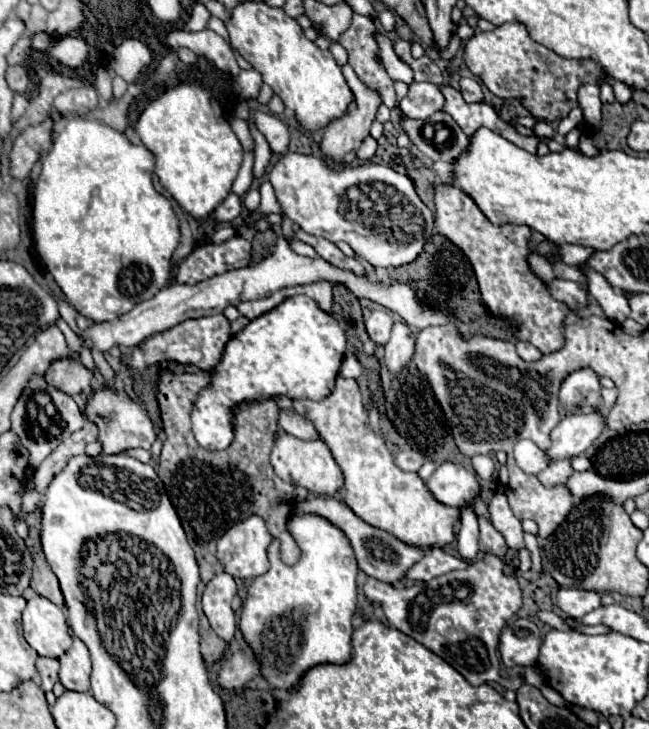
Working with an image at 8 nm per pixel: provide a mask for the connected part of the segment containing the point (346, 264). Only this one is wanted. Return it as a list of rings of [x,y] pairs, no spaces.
[[[297,230],[297,232],[293,234],[293,238],[305,242],[305,244],[309,244],[309,246],[315,246],[315,252],[317,252],[319,256],[323,256],[323,260],[331,260],[331,264],[335,264],[335,266],[339,266],[339,268],[349,268],[349,270],[359,272],[359,274],[363,272],[363,266],[359,264],[359,260],[347,258],[333,242],[329,242],[329,240],[325,240],[325,238],[311,236],[311,234],[303,232],[303,230]]]

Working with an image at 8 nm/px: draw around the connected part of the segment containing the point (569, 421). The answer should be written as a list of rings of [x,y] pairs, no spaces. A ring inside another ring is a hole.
[[[599,408],[593,410],[593,414],[565,414],[551,432],[547,456],[551,460],[561,460],[583,454],[599,438],[605,426],[607,420]]]

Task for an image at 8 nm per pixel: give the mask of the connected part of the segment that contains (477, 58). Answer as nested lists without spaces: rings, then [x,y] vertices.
[[[503,24],[491,32],[475,32],[475,36],[465,42],[463,60],[467,68],[483,80],[491,94],[499,98],[517,98],[531,116],[545,122],[565,118],[571,108],[577,106],[579,86],[597,82],[599,78],[599,66],[593,60],[567,60],[557,56],[549,48],[533,42],[523,24]]]

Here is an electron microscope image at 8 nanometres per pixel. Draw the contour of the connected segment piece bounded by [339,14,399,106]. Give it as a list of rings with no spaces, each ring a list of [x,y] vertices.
[[[353,14],[353,22],[349,30],[345,30],[339,38],[339,44],[349,54],[349,64],[355,74],[373,88],[379,88],[381,100],[387,106],[399,106],[399,100],[393,90],[393,80],[387,76],[381,58],[379,58],[379,44],[377,44],[377,30],[369,16]]]

